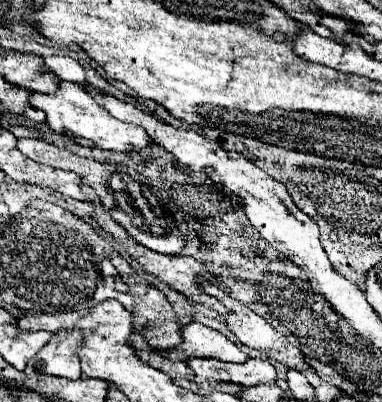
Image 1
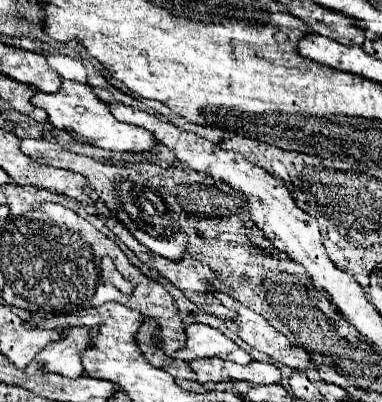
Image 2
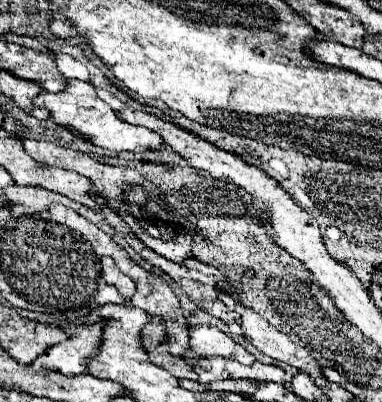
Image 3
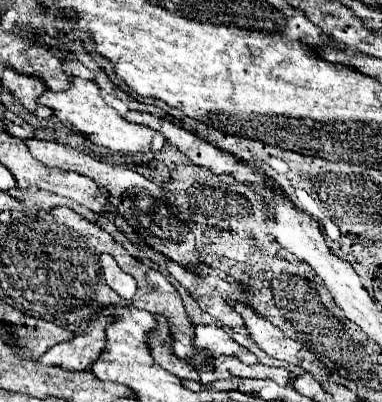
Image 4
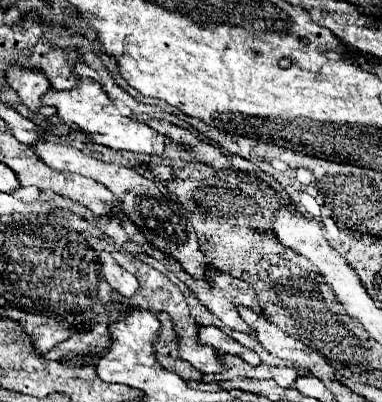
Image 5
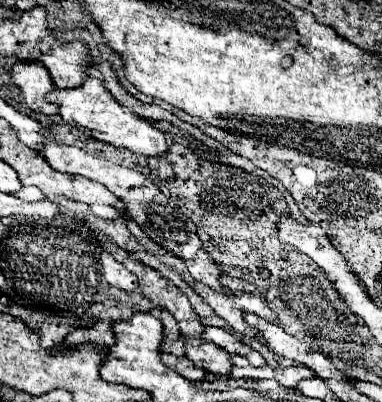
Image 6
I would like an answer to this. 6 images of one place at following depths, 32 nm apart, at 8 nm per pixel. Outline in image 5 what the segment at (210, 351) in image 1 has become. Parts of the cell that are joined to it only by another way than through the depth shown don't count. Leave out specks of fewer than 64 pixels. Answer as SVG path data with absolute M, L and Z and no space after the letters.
M200 326L198 330L198 344L202 346L210 346L214 348L216 352L220 354L232 354L232 356L238 356L242 358L244 362L248 362L250 366L256 366L260 362L258 354L248 350L246 346L238 344L236 340L232 340L224 330L216 328L216 326Z

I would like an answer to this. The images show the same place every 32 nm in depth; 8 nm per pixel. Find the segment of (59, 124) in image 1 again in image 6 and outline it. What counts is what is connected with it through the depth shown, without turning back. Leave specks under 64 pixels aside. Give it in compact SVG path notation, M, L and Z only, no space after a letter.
M86 78L78 88L72 88L72 90L56 88L52 92L48 92L44 100L58 104L58 108L60 108L58 114L62 116L62 120L66 124L84 128L98 142L104 142L104 144L110 144L116 148L126 148L126 150L132 150L136 154L146 154L146 156L158 156L168 150L166 136L162 132L158 132L156 128L152 128L152 124L148 120L142 120L134 114L124 112L122 106L110 96L110 92L96 78Z

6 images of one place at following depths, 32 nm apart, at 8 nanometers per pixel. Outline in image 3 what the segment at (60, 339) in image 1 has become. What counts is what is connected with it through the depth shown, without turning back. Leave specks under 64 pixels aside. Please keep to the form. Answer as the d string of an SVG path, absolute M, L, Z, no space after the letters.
M100 324L72 326L68 334L70 336L64 342L52 344L48 350L44 350L32 362L32 368L56 370L66 376L84 374L84 356L88 356L88 352L96 348L96 340L100 340Z

